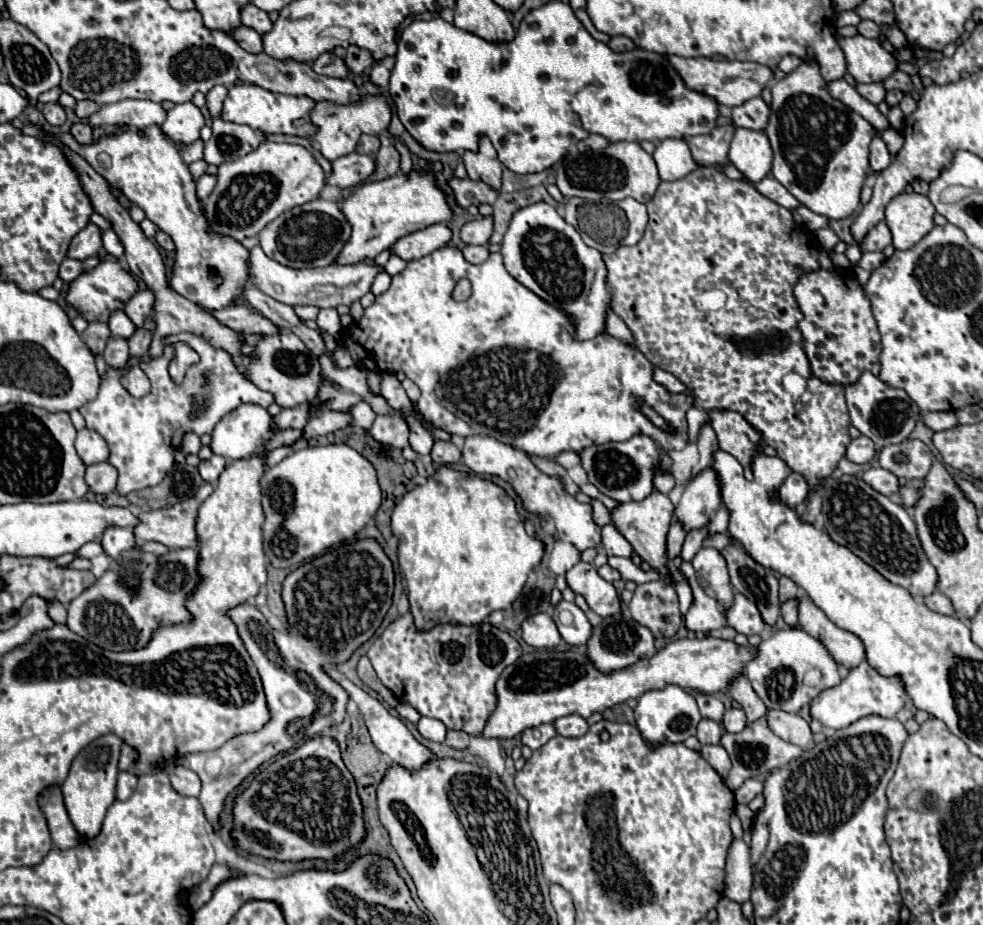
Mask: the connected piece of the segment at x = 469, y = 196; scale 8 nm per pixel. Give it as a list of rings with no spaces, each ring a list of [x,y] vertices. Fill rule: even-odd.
[[[452,178],[450,180],[450,188],[454,192],[454,198],[460,206],[468,208],[468,206],[480,206],[480,204],[494,204],[494,200],[498,198],[498,190],[490,188],[486,182],[482,180],[458,180]]]

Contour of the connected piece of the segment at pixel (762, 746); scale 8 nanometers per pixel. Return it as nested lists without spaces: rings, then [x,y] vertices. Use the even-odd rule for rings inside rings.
[[[766,716],[758,718],[756,722],[752,724],[746,724],[746,728],[742,732],[722,732],[722,738],[720,738],[720,746],[726,748],[726,752],[730,754],[730,760],[732,760],[732,770],[730,770],[730,776],[726,778],[726,784],[730,788],[740,788],[742,782],[746,778],[756,778],[756,776],[766,776],[768,772],[772,772],[774,768],[782,766],[782,764],[788,764],[796,758],[802,756],[802,750],[790,742],[784,742],[782,738],[778,738],[768,726],[766,726]]]

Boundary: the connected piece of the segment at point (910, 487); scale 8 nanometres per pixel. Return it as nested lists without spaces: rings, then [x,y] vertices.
[[[908,480],[904,486],[900,486],[900,496],[902,496],[904,508],[912,508],[920,500],[922,486],[924,486],[924,480]]]

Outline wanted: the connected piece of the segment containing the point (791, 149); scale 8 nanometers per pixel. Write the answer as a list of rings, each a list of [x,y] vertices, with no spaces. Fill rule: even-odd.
[[[816,60],[802,62],[794,72],[786,78],[772,84],[772,114],[766,128],[774,150],[772,174],[774,178],[806,208],[826,218],[848,218],[852,212],[860,208],[860,188],[864,184],[868,164],[868,146],[870,136],[874,136],[874,128],[870,122],[862,120],[856,112],[850,112],[844,104],[838,104],[828,92],[826,82],[820,76],[820,68]]]

